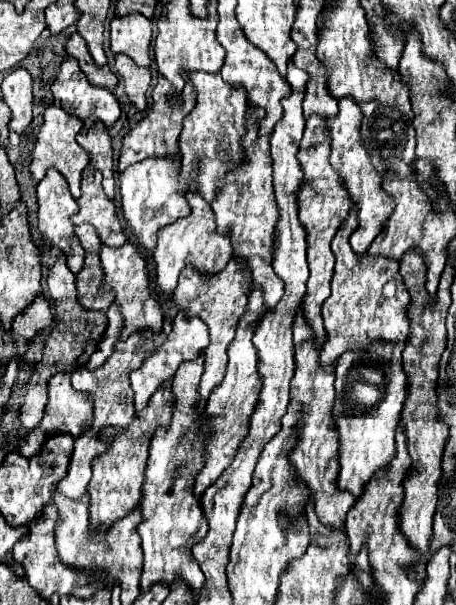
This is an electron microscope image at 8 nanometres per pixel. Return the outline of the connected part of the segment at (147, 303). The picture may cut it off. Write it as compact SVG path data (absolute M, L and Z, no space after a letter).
M125 244L123 248L109 248L103 246L101 248L101 268L103 268L103 292L113 292L115 300L113 304L119 306L119 312L123 316L123 326L119 330L117 340L127 340L131 334L143 334L143 332L153 332L159 334L161 332L161 324L163 324L163 310L159 306L159 302L155 300L155 296L149 290L149 278L147 278L147 264L145 258L141 256L139 248L135 248L133 244Z

